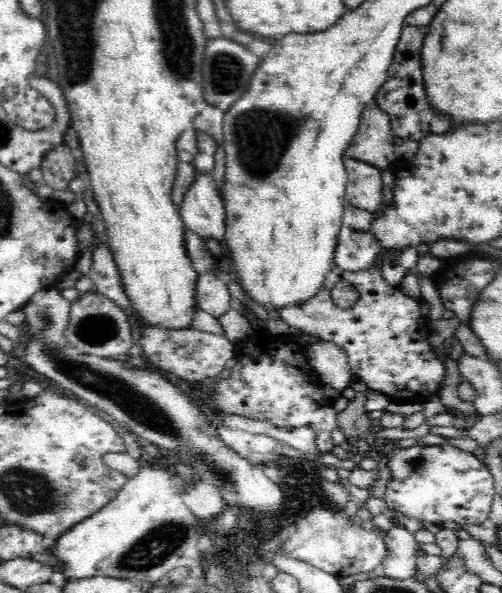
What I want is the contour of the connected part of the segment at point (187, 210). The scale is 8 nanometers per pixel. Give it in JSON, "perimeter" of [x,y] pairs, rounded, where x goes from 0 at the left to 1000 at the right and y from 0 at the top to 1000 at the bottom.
{"perimeter":[[[422,292],[388,297],[359,347],[369,383],[402,403],[428,401],[444,408],[450,390],[448,342],[426,309]]]}

